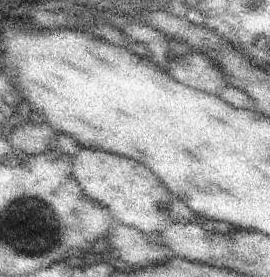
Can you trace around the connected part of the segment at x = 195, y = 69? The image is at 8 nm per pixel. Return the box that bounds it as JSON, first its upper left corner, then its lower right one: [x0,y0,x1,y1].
[168,51,228,95]

